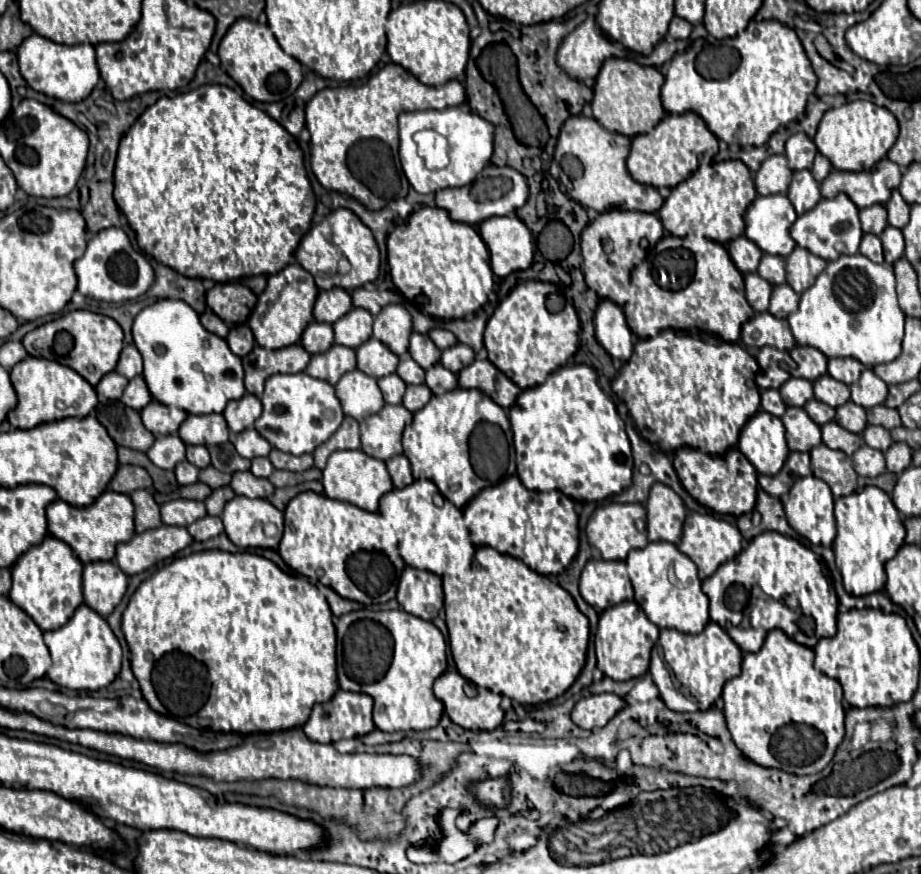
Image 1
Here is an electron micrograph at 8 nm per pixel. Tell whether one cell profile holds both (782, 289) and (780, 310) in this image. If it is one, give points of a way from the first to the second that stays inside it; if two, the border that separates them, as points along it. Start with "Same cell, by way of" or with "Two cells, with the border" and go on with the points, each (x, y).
Same cell, by way of (780, 300)

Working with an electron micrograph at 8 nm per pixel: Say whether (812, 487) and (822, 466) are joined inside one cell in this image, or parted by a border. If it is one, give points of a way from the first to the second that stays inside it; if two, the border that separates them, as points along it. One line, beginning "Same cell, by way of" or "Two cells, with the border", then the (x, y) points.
Two cells, with the border (812, 475), (815, 475), (829, 485), (834, 499)

